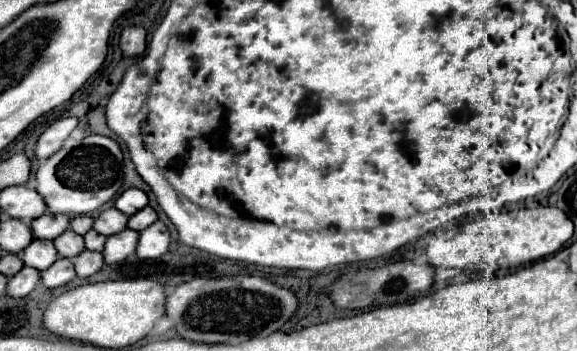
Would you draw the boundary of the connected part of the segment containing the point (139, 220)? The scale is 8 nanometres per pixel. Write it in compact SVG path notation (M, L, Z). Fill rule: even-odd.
M145 206L143 210L139 210L137 214L133 214L129 218L129 228L141 232L141 230L149 228L149 224L153 224L153 222L157 222L157 212L151 206Z

